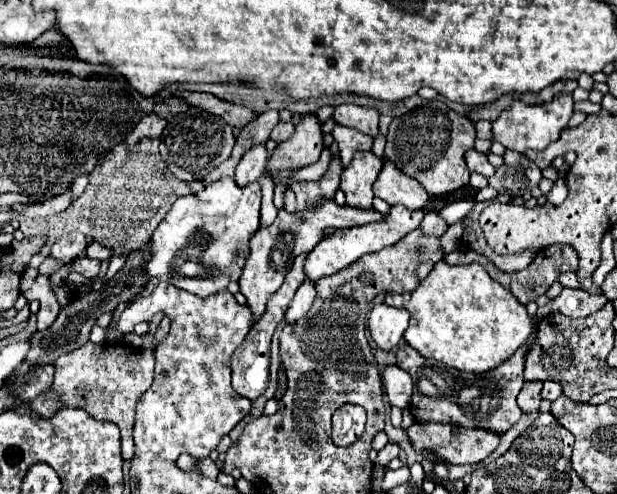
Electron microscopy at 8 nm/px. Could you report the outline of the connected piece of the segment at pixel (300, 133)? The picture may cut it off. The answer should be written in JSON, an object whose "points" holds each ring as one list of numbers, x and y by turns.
{"points":[[307,113,299,119,295,133,277,145,267,163,267,171,277,175,281,169,301,169,315,163,323,151,323,131,321,121,315,113]]}

